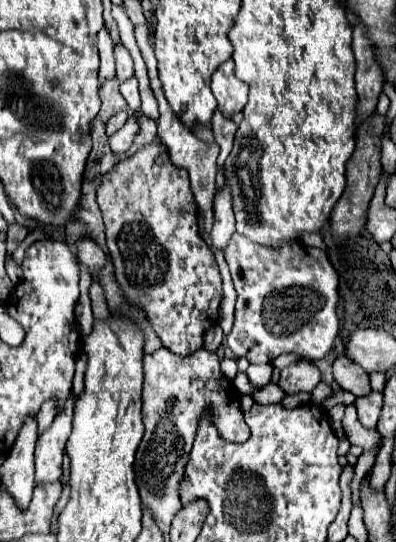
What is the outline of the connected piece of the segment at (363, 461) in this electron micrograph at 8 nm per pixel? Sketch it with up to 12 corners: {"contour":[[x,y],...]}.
{"contour":[[360,455],[351,481],[351,503],[359,501],[359,484],[375,465],[375,455]]}

